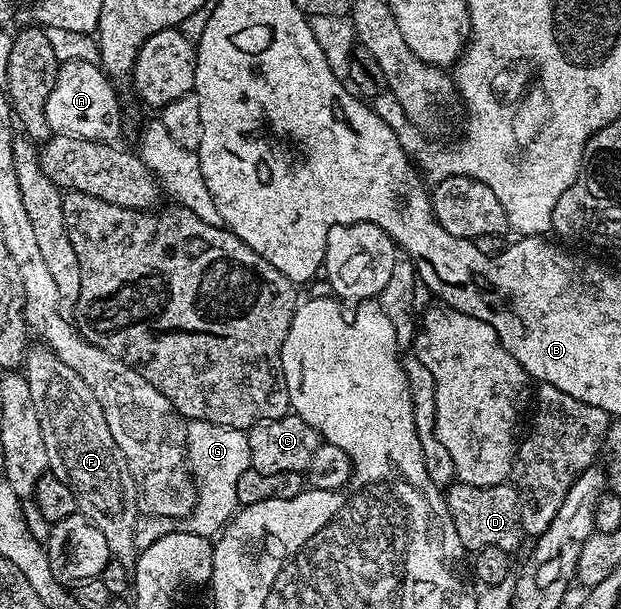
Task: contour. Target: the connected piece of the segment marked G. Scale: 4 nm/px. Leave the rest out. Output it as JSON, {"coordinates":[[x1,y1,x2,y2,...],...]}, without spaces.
{"coordinates":[[192,421,187,424,186,439,187,464,197,487,197,501,193,511,183,520,182,529,185,533,213,538,225,528,239,506,237,482,244,471,250,469,251,463,247,432,207,421]]}

